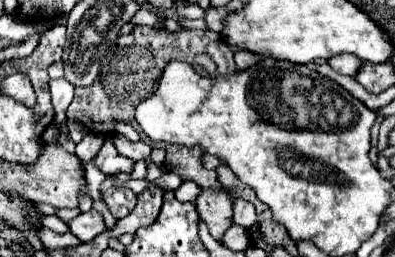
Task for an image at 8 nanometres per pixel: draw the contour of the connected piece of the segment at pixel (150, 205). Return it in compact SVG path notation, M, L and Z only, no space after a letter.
M150 185L146 191L138 195L138 203L130 215L124 219L118 219L116 227L108 231L110 237L120 237L124 233L136 233L140 227L150 227L162 207L162 195L164 191L158 185Z

